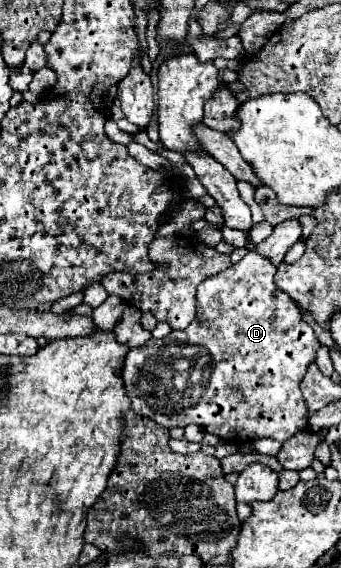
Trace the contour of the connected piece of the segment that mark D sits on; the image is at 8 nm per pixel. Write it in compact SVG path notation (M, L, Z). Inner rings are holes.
M247 252L241 262L201 282L197 288L197 316L187 330L173 330L161 340L151 338L125 356L123 378L131 408L163 428L197 424L205 432L237 444L255 442L259 438L285 442L295 432L307 428L309 410L301 396L299 382L315 362L319 340L313 328L303 322L293 300L273 284L275 270L267 258L261 258L257 252ZM159 354L175 354L171 380L159 382Z

